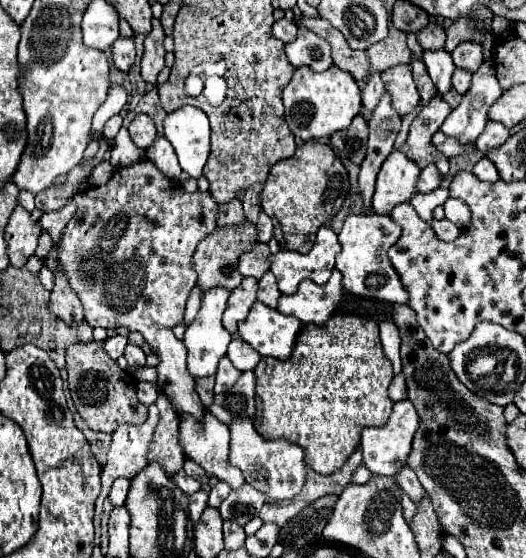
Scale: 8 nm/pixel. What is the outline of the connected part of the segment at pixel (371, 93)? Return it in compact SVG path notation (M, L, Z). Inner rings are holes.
M376 72L376 74L370 74L370 76L368 76L368 82L366 82L366 88L362 90L364 112L372 112L372 110L378 106L378 102L380 102L380 98L382 98L384 92L386 92L386 90L384 90L384 86L382 86L380 74L378 74L378 72Z

